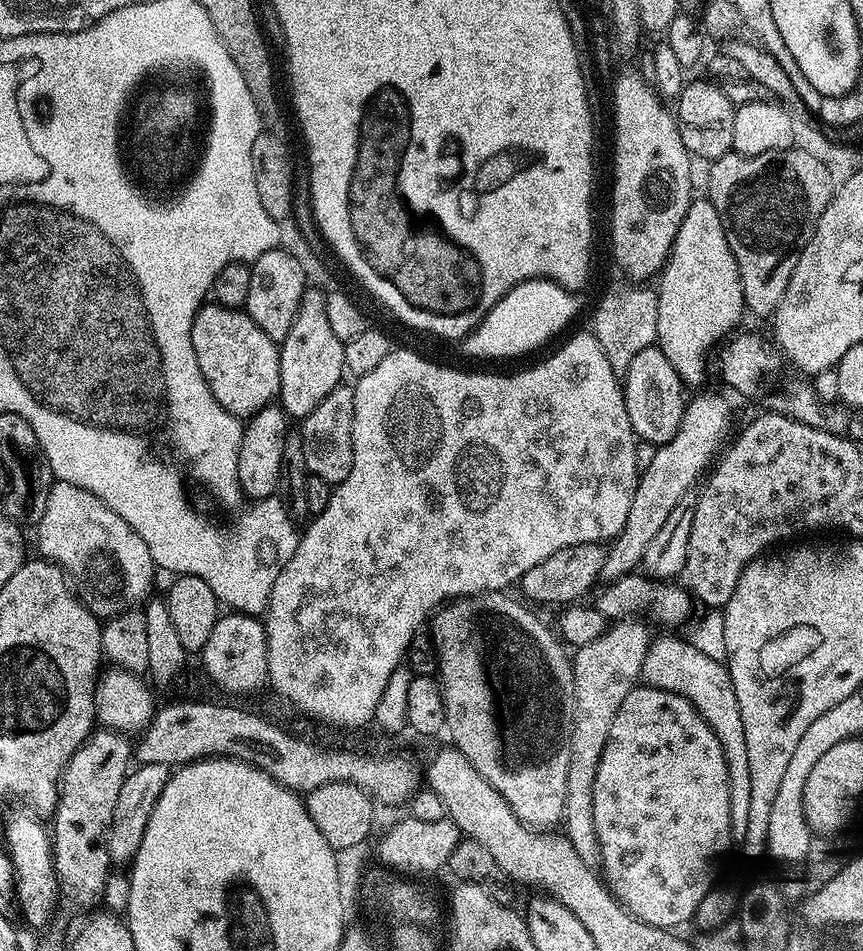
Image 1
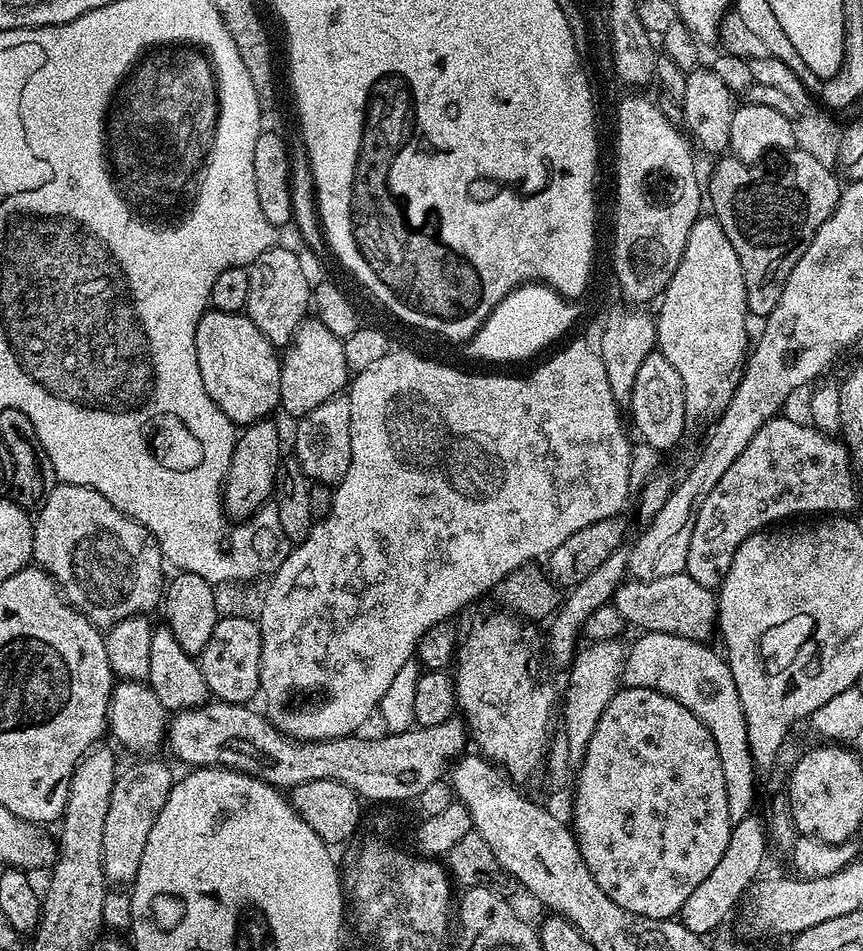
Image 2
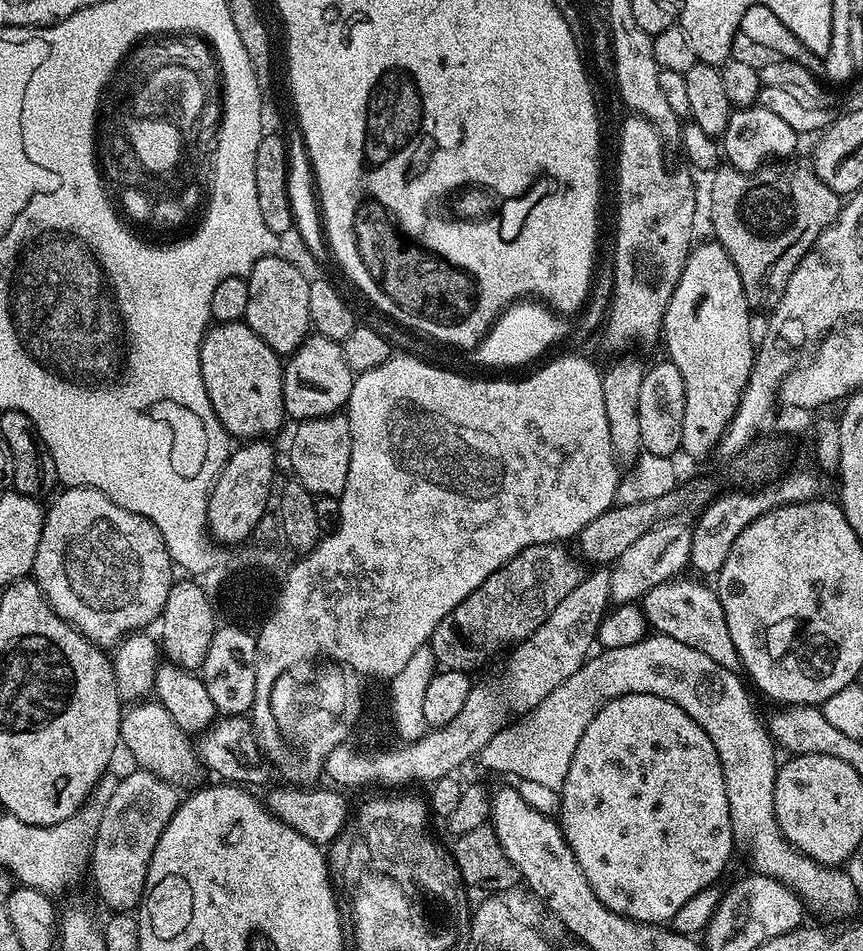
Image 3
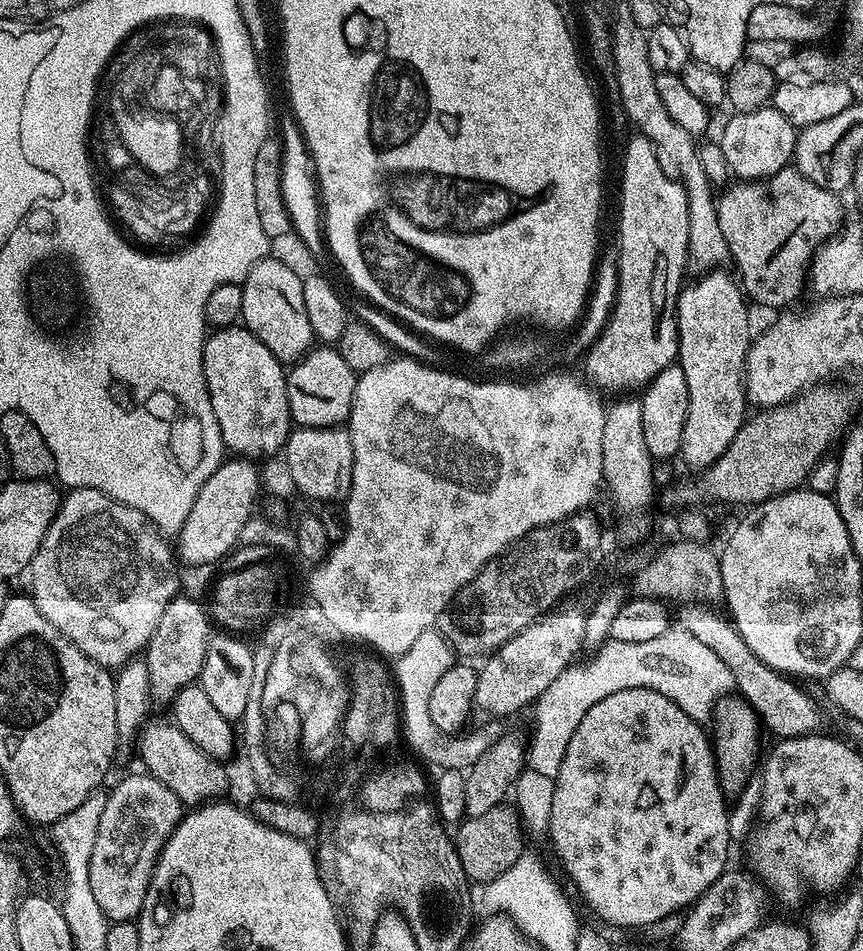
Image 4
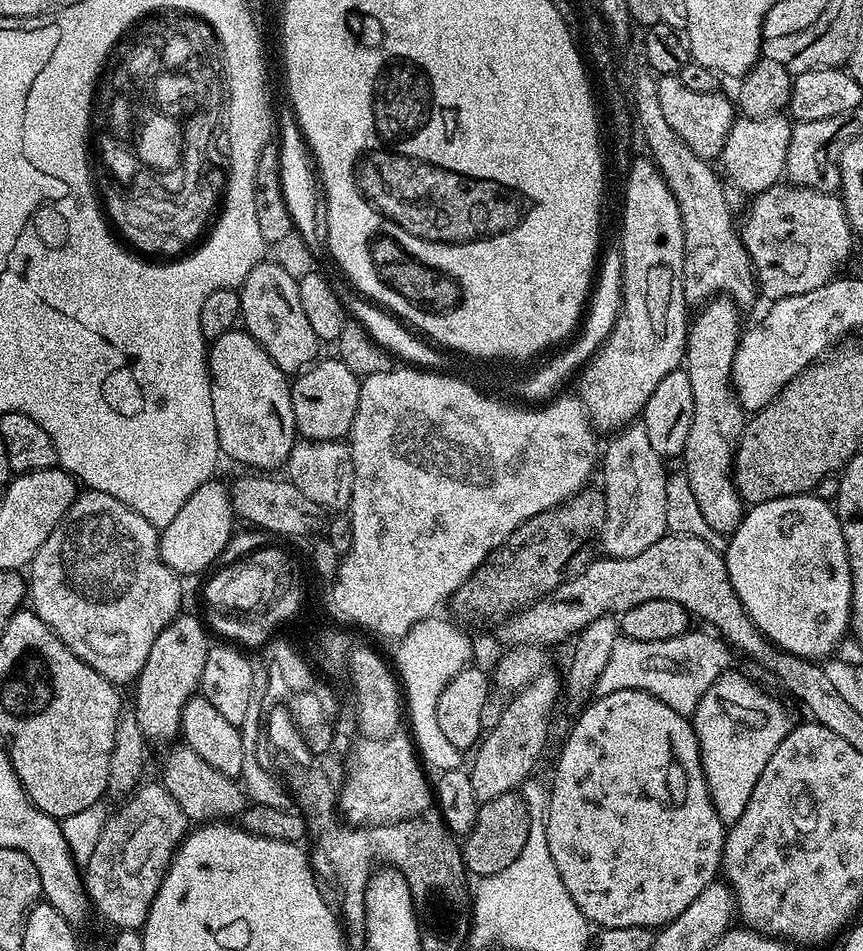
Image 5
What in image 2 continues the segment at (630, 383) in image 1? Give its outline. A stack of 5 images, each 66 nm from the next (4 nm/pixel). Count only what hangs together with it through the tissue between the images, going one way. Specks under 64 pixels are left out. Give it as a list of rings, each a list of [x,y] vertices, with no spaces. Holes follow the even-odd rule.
[[[653,350],[638,370],[638,379],[632,387],[630,411],[641,438],[652,448],[672,448],[684,436],[686,402],[682,378],[678,378],[678,370],[674,370],[658,350]]]

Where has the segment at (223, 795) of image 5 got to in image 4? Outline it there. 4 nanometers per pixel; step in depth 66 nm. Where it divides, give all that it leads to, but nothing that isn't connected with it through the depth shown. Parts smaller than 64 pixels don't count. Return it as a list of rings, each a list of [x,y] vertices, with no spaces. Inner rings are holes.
[[[149,719],[138,737],[140,760],[145,764],[143,767],[146,772],[168,786],[184,806],[203,806],[223,797],[220,795],[228,788],[225,765],[194,746],[194,742],[190,742],[190,738],[186,738],[186,734],[178,730],[175,722],[165,720]]]

